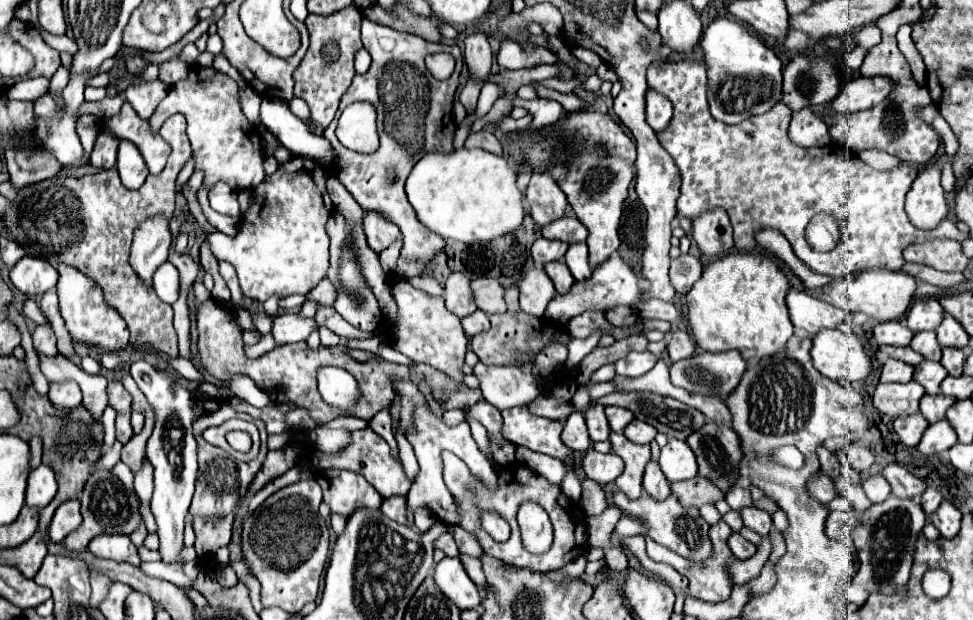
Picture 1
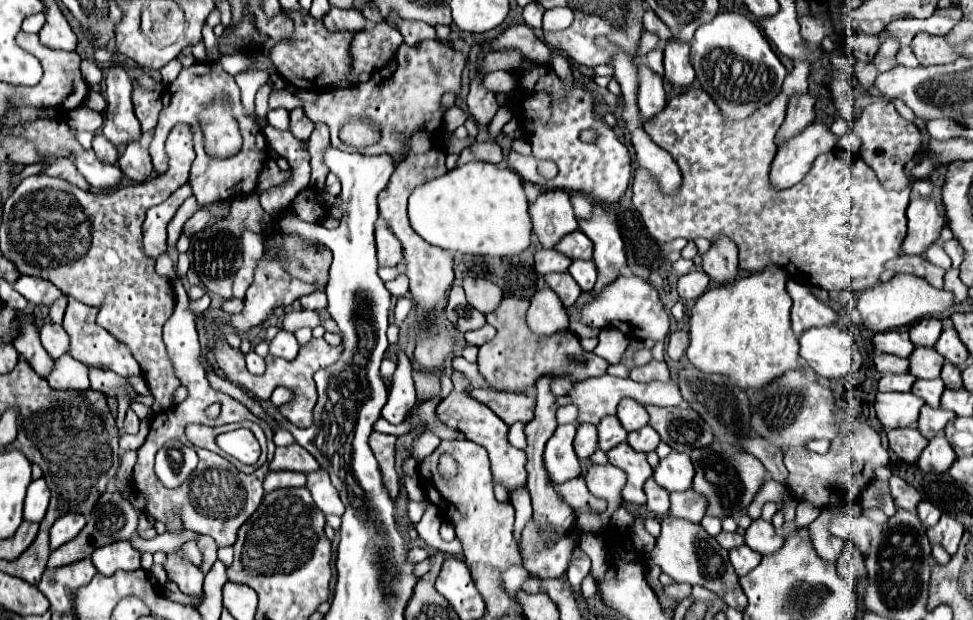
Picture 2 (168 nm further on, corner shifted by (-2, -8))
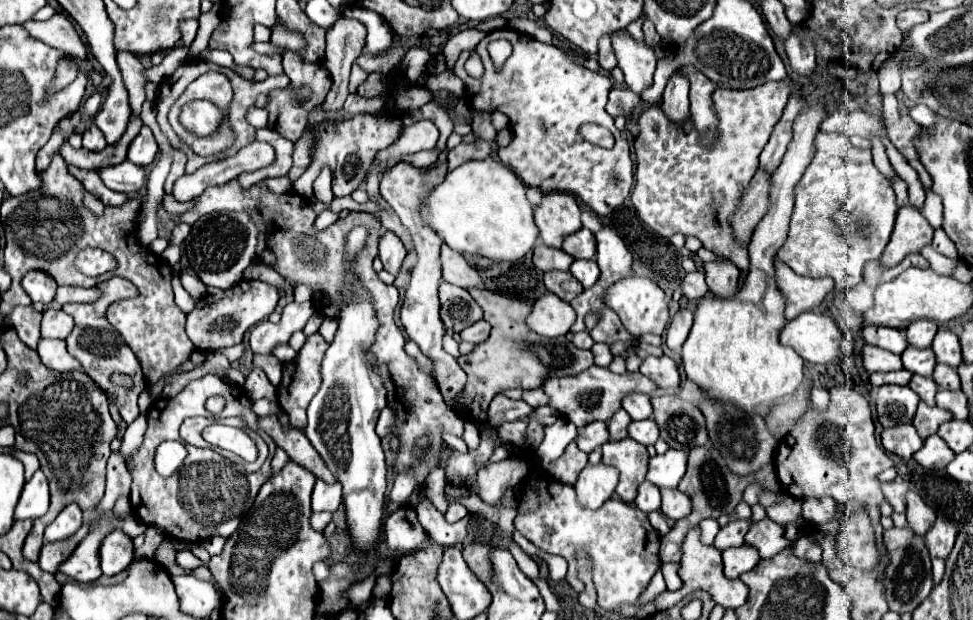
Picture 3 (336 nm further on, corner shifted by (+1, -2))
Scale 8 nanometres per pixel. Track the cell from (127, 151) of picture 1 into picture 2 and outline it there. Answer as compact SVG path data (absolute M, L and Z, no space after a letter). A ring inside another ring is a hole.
M127 144L123 156L119 158L119 168L131 182L145 182L153 172L151 156L141 144Z

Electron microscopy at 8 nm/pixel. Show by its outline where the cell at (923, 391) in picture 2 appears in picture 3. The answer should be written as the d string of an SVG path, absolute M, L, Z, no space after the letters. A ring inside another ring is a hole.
M914 374L908 386L910 386L910 388L912 388L912 390L914 390L926 404L930 404L930 406L936 404L936 402L934 402L934 396L936 396L936 392L938 392L938 386L936 386L936 382L934 382L932 378Z

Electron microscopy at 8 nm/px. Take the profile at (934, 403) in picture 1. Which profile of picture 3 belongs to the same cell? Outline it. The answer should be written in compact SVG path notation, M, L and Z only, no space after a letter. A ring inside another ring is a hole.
M924 402L918 404L918 412L914 416L914 426L920 434L920 438L928 438L932 434L936 434L938 426L948 422L952 418L952 414L948 410L942 410L938 406L928 406Z

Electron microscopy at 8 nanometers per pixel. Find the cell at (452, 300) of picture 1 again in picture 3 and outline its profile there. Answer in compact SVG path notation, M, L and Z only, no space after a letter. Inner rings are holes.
M448 282L440 284L440 318L446 330L462 332L474 322L482 320L482 308L474 302L474 298Z

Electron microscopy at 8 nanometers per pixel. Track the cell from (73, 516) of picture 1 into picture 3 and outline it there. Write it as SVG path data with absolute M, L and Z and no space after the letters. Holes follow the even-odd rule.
M68 504L58 516L56 520L46 528L44 538L48 542L56 542L56 540L64 540L68 536L72 536L78 528L82 526L82 510L78 504Z

